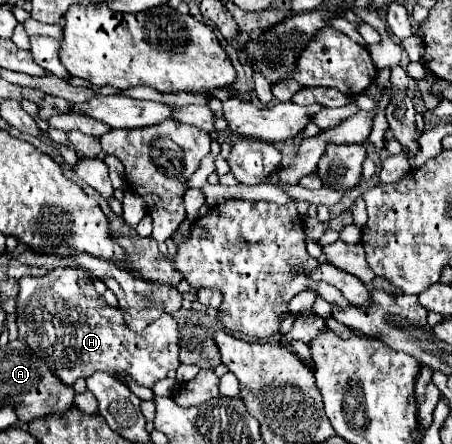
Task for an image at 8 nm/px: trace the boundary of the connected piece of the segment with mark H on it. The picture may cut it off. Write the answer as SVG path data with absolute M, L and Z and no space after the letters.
M58 267L44 277L22 277L18 279L20 291L16 297L16 325L18 337L28 343L38 359L64 383L74 385L76 379L88 379L96 371L106 371L118 381L122 375L132 377L138 385L152 387L156 381L164 379L170 369L178 369L178 325L172 315L162 315L158 321L150 323L142 333L130 333L122 321L122 311L118 307L106 305L94 289L90 275L84 269Z

